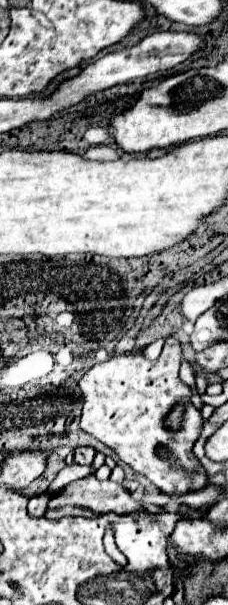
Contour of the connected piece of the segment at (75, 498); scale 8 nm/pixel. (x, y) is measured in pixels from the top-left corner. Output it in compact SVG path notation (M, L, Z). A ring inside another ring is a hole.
M94 475L70 483L64 489L64 493L60 493L50 501L50 507L68 503L90 507L96 513L116 513L116 515L142 509L124 487L118 487L112 481L98 481Z

